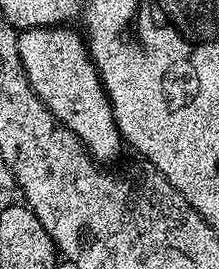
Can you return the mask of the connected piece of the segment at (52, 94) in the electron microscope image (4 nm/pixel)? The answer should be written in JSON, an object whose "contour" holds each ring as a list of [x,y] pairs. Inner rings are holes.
{"contour":[[[51,26],[42,28],[29,28],[18,33],[19,53],[25,74],[29,78],[31,88],[39,95],[39,100],[54,114],[62,127],[77,134],[77,138],[91,153],[96,161],[111,160],[119,152],[119,147],[124,147],[125,141],[119,135],[119,126],[115,121],[115,111],[111,109],[111,99],[103,89],[103,80],[95,66],[94,59],[86,47],[74,48],[63,41],[63,36]]]}

